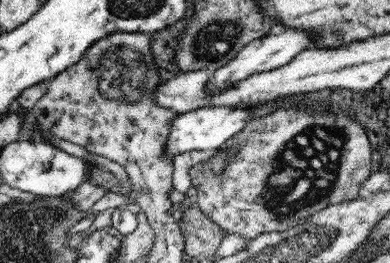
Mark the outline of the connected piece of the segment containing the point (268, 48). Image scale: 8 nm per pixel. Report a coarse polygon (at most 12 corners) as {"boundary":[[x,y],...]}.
{"boundary":[[287,28],[209,74],[207,95],[289,64],[315,36]]}

